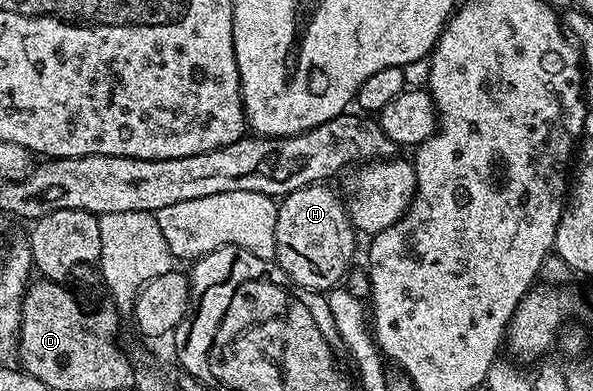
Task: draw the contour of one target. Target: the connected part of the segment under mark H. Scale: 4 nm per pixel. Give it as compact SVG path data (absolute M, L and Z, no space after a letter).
M321 182L319 184L307 184L305 188L299 188L294 190L288 196L283 197L279 201L279 208L277 210L277 234L276 234L276 255L274 257L280 269L287 274L294 282L298 282L298 286L303 288L310 288L313 290L331 290L341 283L347 277L350 269L353 267L354 261L352 259L356 256L356 239L358 239L358 233L355 225L352 224L352 219L348 217L348 210L345 201L342 199L341 193L336 192L327 183Z

